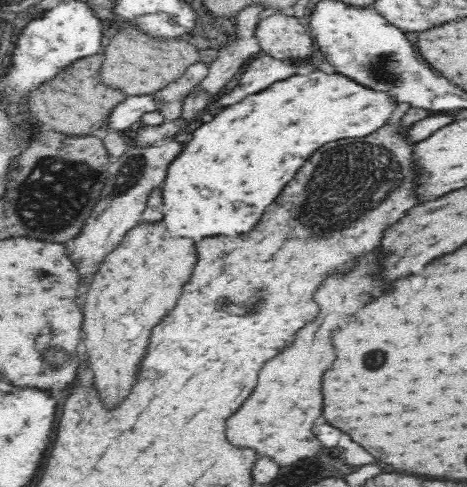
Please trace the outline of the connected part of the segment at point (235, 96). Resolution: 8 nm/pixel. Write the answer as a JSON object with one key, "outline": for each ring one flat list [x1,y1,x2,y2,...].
{"outline":[[263,54,253,60,247,70,249,72,243,74,243,78,235,86,235,90,231,94,223,96,219,103,223,103,223,106,229,106,235,102,241,102,245,96,261,92,267,86,271,86,273,82,293,76,297,72,297,66,291,66,287,62,279,62,279,60]]}

